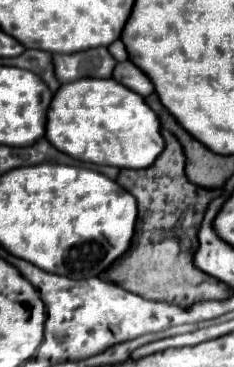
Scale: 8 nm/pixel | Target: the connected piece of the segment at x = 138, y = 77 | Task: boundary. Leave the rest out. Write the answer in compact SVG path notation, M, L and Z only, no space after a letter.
M130 60L118 62L116 68L114 68L112 78L114 78L116 82L120 82L122 86L128 86L128 88L134 90L136 94L142 94L144 98L154 92L154 86L152 86L150 78L148 78L138 66L134 66Z

